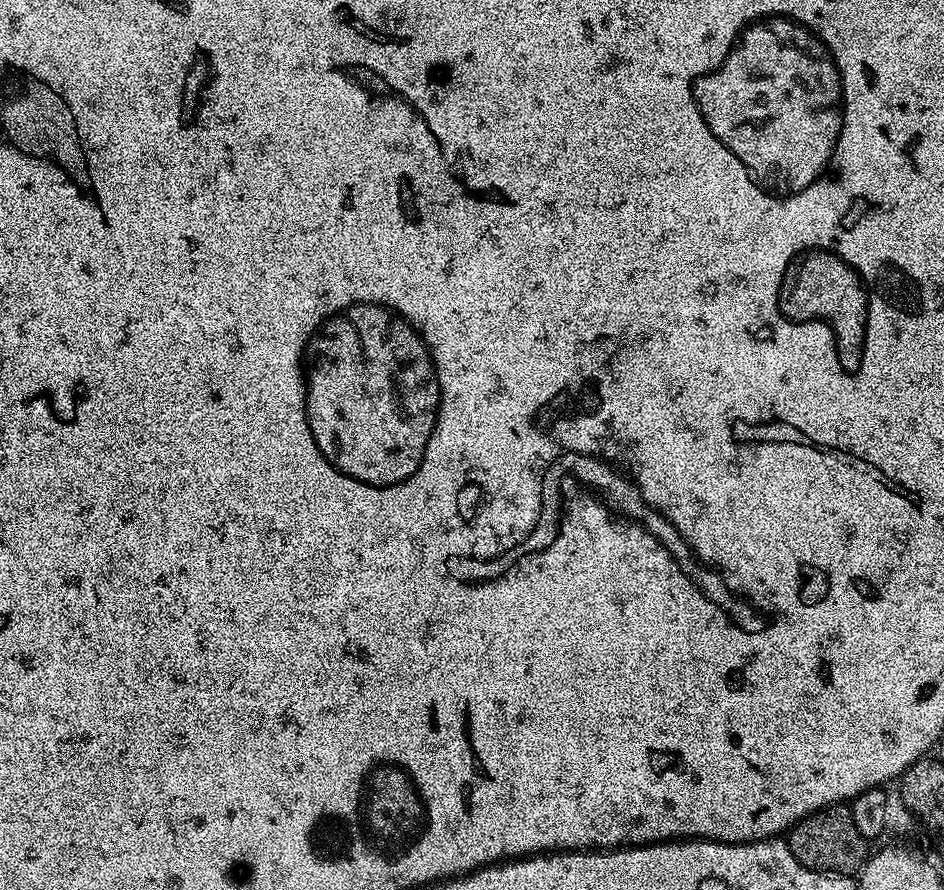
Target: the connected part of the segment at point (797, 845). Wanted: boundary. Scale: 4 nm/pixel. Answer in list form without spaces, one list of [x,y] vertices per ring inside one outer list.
[[[847,803],[832,804],[828,808],[811,812],[792,825],[786,839],[794,858],[813,872],[856,874],[870,855],[870,841],[858,831],[854,814]]]

